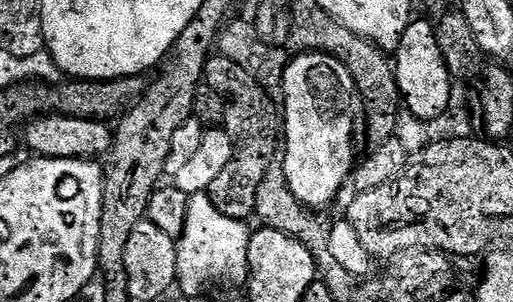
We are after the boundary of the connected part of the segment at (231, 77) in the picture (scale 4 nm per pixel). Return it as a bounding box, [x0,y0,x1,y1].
[203,56,282,219]

